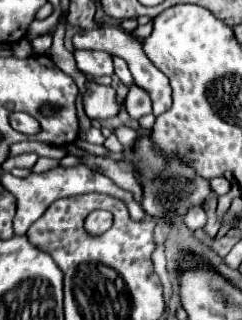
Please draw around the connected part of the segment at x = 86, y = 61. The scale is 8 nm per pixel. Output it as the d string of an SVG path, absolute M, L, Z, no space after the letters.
M75 51L77 67L93 77L113 75L113 57L105 51Z

